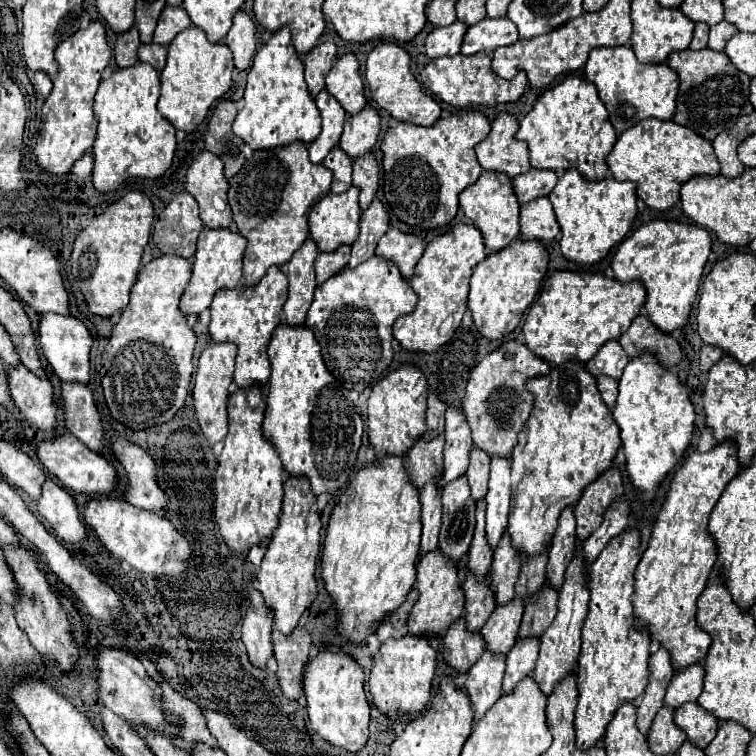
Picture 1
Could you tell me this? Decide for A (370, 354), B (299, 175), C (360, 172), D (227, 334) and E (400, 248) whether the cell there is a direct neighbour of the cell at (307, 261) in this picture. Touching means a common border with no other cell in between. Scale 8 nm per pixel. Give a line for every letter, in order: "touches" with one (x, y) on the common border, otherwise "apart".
A: touches (310, 304)
B: touches (295, 251)
C: apart
D: touches (287, 291)
E: apart

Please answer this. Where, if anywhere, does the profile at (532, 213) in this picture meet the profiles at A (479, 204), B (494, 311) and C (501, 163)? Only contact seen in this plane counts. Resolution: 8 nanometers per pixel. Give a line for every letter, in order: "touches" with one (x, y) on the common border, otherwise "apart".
A: touches (518, 221)
B: touches (531, 239)
C: apart

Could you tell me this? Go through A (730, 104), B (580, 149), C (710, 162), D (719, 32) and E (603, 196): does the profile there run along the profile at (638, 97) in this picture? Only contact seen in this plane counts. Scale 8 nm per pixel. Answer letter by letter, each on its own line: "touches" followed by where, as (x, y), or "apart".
A: touches (678, 86)
B: touches (603, 104)
C: touches (645, 119)
D: apart
E: apart

